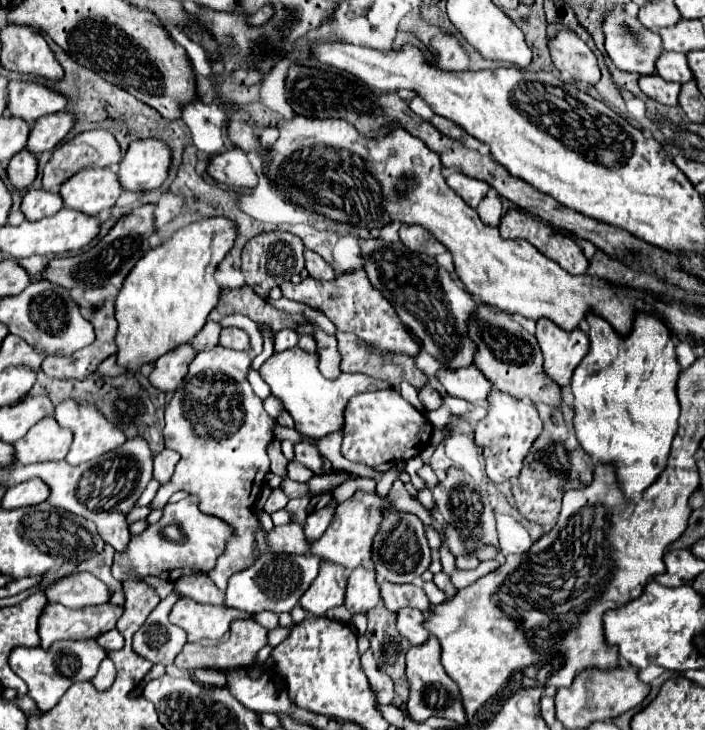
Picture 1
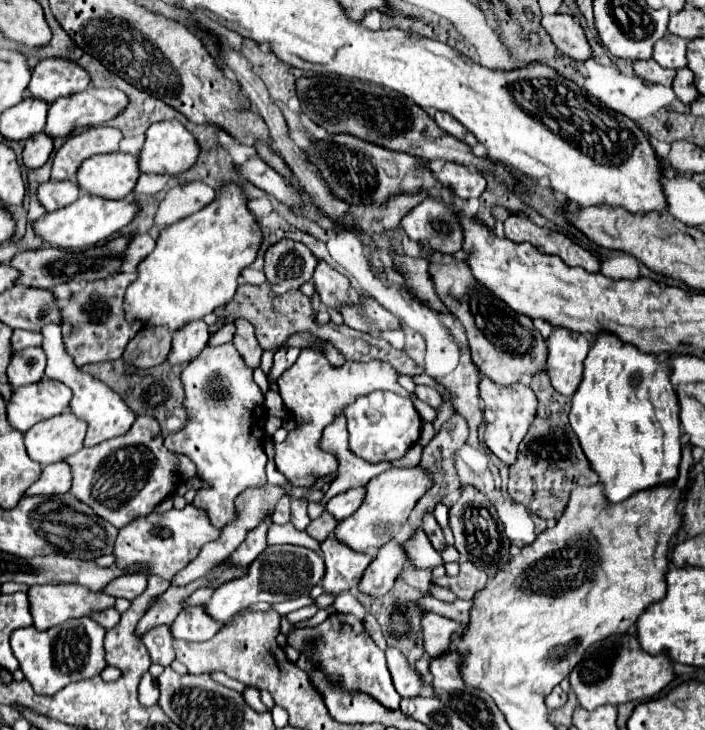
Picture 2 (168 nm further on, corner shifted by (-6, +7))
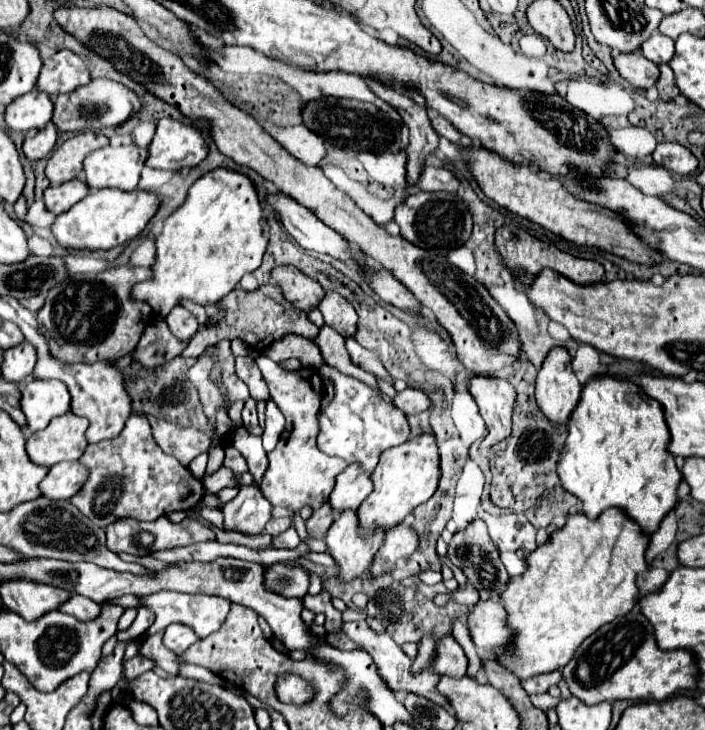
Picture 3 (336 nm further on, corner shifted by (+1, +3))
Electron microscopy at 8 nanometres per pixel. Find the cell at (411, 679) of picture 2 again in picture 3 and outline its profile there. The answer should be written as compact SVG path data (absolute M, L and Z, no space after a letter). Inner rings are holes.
M344 622L342 624L342 632L360 646L360 650L368 652L378 668L378 674L382 676L384 684L396 694L396 692L412 692L412 694L418 694L418 696L424 696L444 708L448 708L448 702L444 702L444 698L440 696L440 692L436 690L436 680L440 676L436 676L436 672L432 672L430 668L426 668L424 672L412 672L412 660L402 652L402 648L388 636L388 634L376 634L374 630L368 628L366 622Z

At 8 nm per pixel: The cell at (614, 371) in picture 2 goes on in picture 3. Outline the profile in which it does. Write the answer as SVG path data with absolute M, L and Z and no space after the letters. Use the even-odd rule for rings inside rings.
M598 374L584 384L580 402L570 416L568 432L570 434L560 456L558 472L564 490L578 496L578 500L582 502L584 514L588 518L596 518L606 508L616 506L630 514L642 526L644 534L656 532L664 514L670 512L678 502L676 488L682 478L674 464L674 456L668 452L670 430L664 418L662 404L646 396L646 392L628 378Z

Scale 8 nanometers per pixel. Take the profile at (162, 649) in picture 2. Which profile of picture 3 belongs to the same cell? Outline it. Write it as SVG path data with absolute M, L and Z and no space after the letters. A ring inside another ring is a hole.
M136 654L134 658L130 658L126 664L124 664L124 678L138 678L140 674L148 672L148 670L154 670L156 668L156 662L142 656L142 654Z

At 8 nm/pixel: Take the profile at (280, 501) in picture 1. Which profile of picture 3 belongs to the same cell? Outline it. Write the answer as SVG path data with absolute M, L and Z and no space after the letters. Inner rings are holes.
M274 518L274 520L268 522L266 532L272 534L272 536L278 536L278 534L282 534L288 528L290 528L290 518Z

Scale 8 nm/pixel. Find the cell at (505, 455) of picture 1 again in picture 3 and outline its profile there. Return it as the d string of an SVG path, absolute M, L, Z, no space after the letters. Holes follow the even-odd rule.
M474 376L468 392L474 396L480 416L488 426L488 436L480 444L480 452L496 446L512 434L512 412L516 404L516 390L508 380Z

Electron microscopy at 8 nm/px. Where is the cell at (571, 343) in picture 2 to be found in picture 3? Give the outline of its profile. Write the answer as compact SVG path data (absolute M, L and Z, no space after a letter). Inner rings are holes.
M554 346L542 362L536 378L536 400L540 410L548 420L560 424L568 422L582 392L582 384L570 362L572 358L568 350L564 346Z

